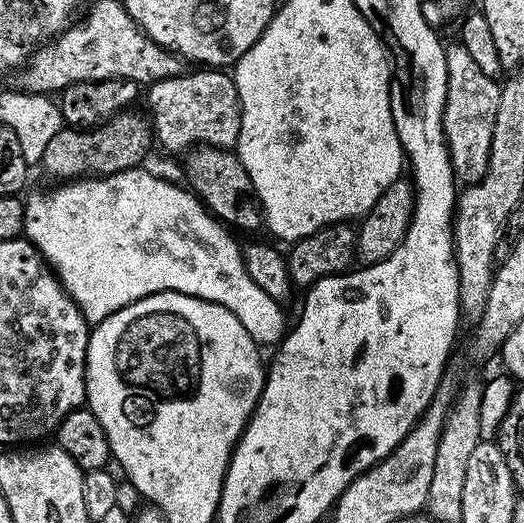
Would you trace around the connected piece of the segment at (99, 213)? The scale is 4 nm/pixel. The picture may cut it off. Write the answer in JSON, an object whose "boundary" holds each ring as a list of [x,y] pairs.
{"boundary":[[[138,168],[135,170],[124,170],[123,172],[115,172],[104,176],[86,176],[76,180],[66,181],[64,184],[57,184],[54,190],[49,190],[46,194],[33,194],[27,198],[25,205],[25,227],[24,237],[33,243],[33,247],[40,252],[41,257],[49,263],[57,279],[61,281],[65,291],[71,296],[71,300],[77,302],[77,306],[83,312],[83,316],[91,324],[96,324],[104,320],[107,316],[111,316],[117,310],[121,310],[125,306],[130,306],[135,300],[146,298],[152,294],[158,294],[161,290],[174,290],[180,294],[187,296],[195,296],[202,298],[208,302],[219,304],[223,308],[227,308],[227,312],[231,312],[239,320],[239,324],[243,324],[243,328],[247,328],[247,332],[257,341],[258,347],[270,348],[276,347],[281,339],[287,333],[287,322],[285,326],[285,314],[282,303],[276,302],[271,296],[267,296],[267,292],[263,292],[263,288],[259,288],[259,284],[255,284],[255,280],[251,280],[251,276],[247,276],[247,268],[245,267],[245,256],[242,247],[237,247],[237,242],[232,238],[230,227],[220,223],[205,208],[205,203],[197,197],[196,194],[190,192],[184,185],[176,186],[173,182],[168,182],[165,178],[160,178],[157,174],[152,174],[146,168]]]}

